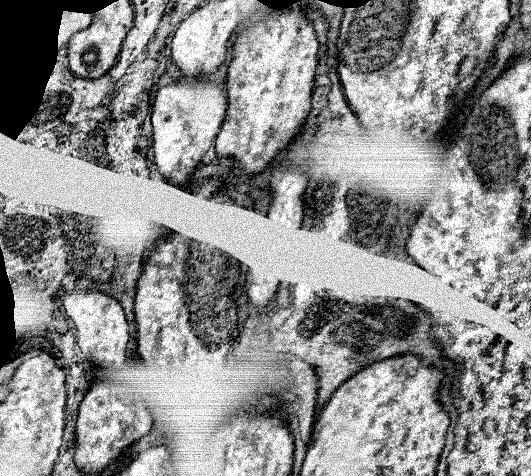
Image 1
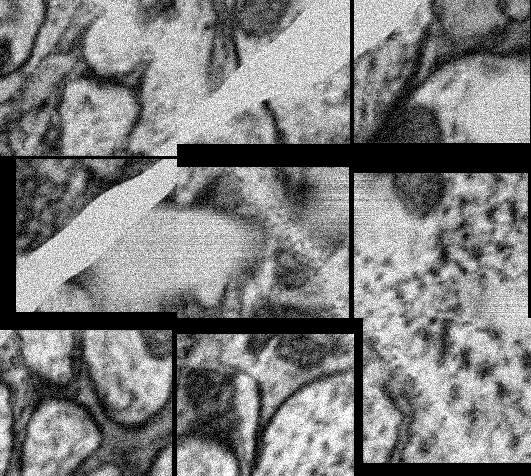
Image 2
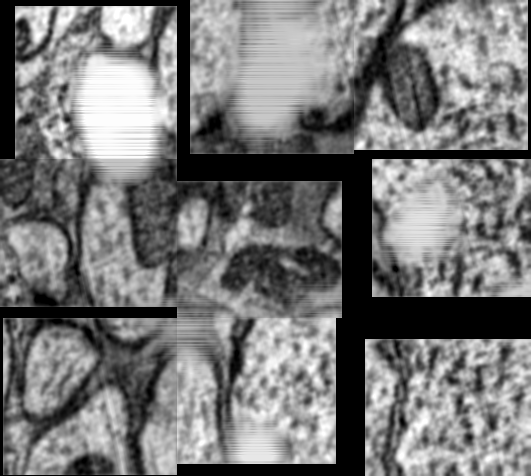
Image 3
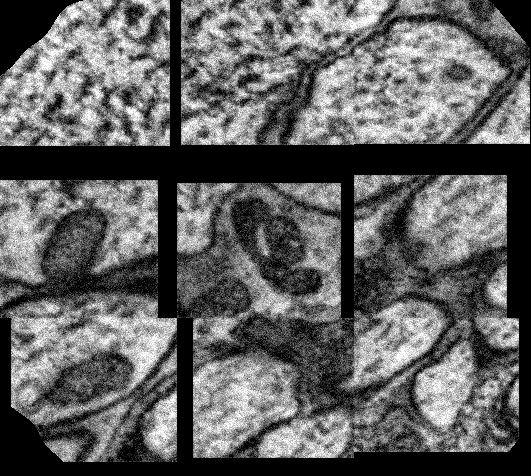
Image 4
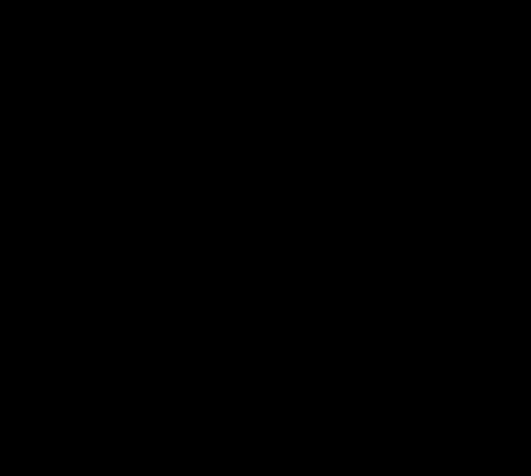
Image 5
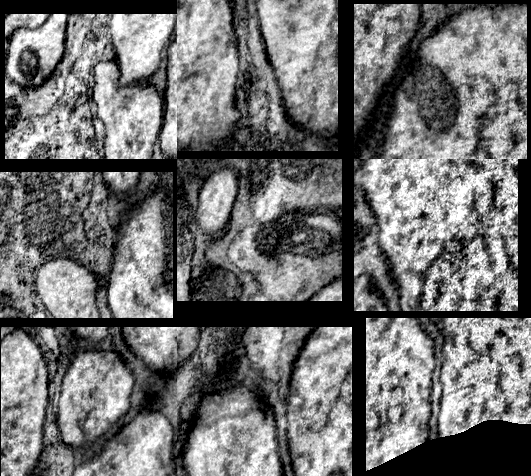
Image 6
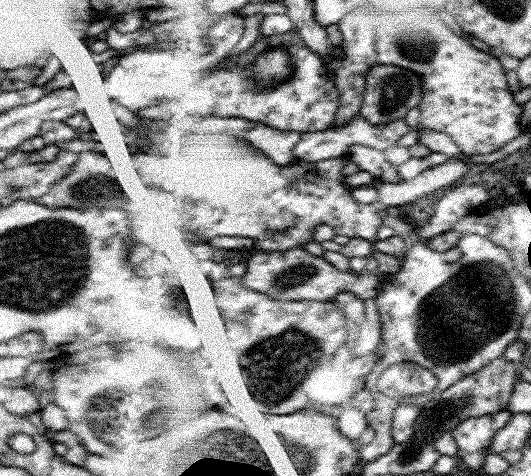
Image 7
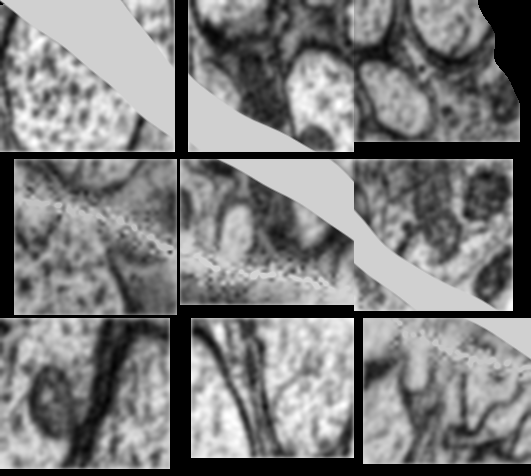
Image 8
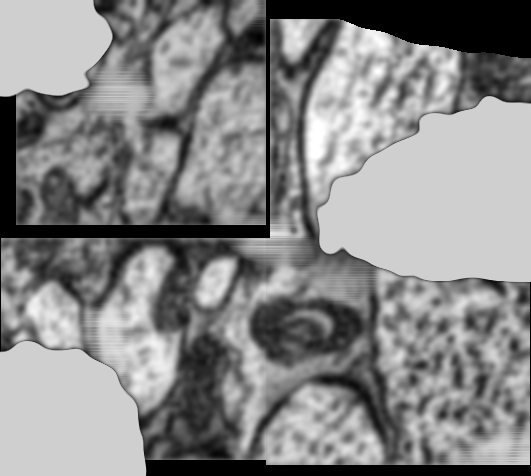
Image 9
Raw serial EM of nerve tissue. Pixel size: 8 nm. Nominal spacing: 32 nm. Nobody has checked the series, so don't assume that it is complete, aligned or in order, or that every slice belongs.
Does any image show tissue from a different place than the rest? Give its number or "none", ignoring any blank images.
7

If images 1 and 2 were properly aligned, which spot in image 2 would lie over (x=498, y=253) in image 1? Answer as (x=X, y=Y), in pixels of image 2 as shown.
(x=419, y=274)

